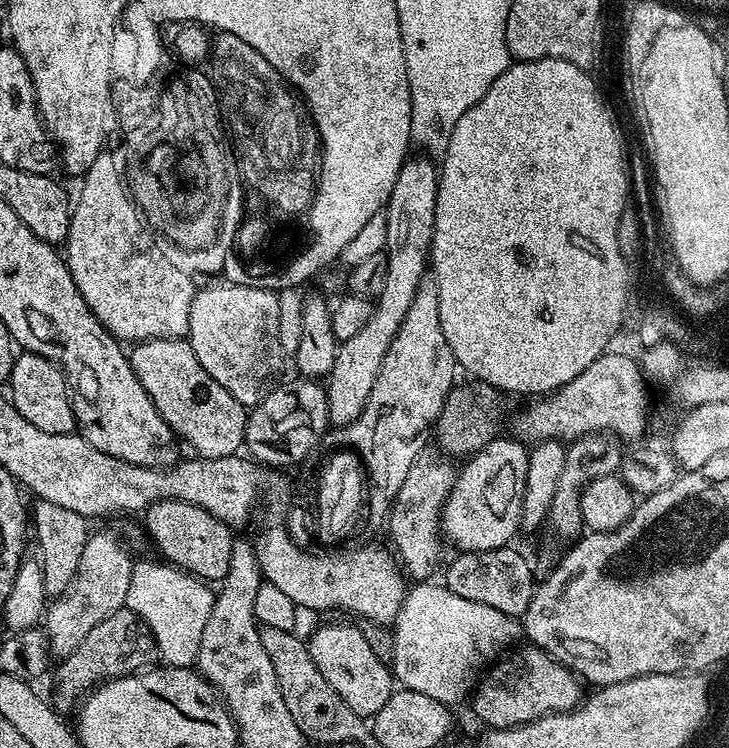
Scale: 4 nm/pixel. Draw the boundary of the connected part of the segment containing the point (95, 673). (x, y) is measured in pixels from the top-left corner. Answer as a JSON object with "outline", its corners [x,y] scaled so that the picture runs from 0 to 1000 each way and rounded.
{"outline":[[[174,810],[165,813],[151,826],[140,826],[118,853],[107,862],[102,874],[81,884],[82,894],[77,898],[77,936],[74,945],[82,955],[92,955],[114,937],[128,920],[144,909],[158,909],[160,904],[178,904],[213,889],[217,882],[214,854],[200,837],[198,828],[184,821]]]}

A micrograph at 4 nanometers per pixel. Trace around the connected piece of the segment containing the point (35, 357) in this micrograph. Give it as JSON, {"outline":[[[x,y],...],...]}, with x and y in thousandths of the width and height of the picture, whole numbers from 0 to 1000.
{"outline":[[[29,469],[18,480],[16,500],[8,513],[16,517],[14,533],[25,553],[30,553],[36,564],[52,570],[52,575],[63,575],[63,580],[96,580],[106,576],[93,508],[74,483],[45,471]]]}

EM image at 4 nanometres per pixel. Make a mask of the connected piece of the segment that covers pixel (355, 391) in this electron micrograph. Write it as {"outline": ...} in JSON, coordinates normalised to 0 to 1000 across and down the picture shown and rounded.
{"outline":[[[586,207],[568,209],[556,213],[529,274],[532,365],[528,381],[514,402],[502,436],[497,436],[486,452],[465,456],[458,495],[447,505],[450,560],[461,570],[486,564],[486,559],[497,553],[502,532],[508,532],[508,521],[513,521],[513,505],[519,505],[519,495],[524,495],[524,479],[529,479],[529,468],[535,468],[535,457],[540,447],[546,447],[546,436],[551,436],[551,425],[557,425],[557,414],[562,414],[562,404],[568,404],[568,393],[578,374],[583,373],[590,353],[601,265],[601,225]]]}

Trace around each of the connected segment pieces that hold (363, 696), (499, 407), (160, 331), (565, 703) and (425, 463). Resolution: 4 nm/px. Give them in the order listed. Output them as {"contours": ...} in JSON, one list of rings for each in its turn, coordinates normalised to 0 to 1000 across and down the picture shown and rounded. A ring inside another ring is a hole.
{"contours":[[[[481,833],[444,834],[420,857],[425,877],[442,904],[487,955],[510,960],[519,949],[524,949],[524,944],[529,944],[540,924],[539,897],[534,889],[524,886],[513,869],[508,869],[508,858],[502,858]]],[[[652,505],[641,511],[643,513],[627,512],[616,524],[595,568],[595,588],[604,592],[602,603],[615,612],[649,610],[689,578],[686,555],[691,551],[693,525]]],[[[148,209],[129,211],[123,227],[118,227],[110,246],[110,263],[103,263],[99,295],[91,322],[91,352],[107,382],[107,393],[123,409],[132,429],[148,445],[166,457],[196,457],[199,455],[240,455],[258,448],[261,412],[272,385],[263,381],[265,370],[251,364],[228,338],[222,326],[204,320],[202,302],[187,293],[174,263],[159,251],[159,230]]],[[[709,865],[690,880],[682,881],[652,917],[645,940],[647,939],[654,960],[669,968],[664,971],[671,975],[705,973],[711,968],[726,968],[728,963],[750,957],[753,952],[778,952],[797,940],[797,910],[790,900],[759,882],[741,866],[723,865]]],[[[583,603],[571,614],[568,623],[562,623],[562,634],[557,634],[557,644],[551,644],[551,655],[546,655],[529,690],[529,709],[532,703],[532,711],[538,715],[536,731],[553,763],[571,778],[586,777],[591,771],[587,769],[597,762],[598,753],[604,749],[604,684],[626,644],[627,627],[620,626],[621,616],[594,604]]]]}

